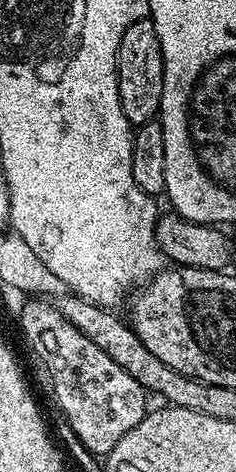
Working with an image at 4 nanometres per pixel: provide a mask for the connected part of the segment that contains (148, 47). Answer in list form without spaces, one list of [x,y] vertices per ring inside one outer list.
[[[149,17],[140,19],[124,32],[118,49],[118,91],[120,92],[120,108],[130,121],[131,127],[137,128],[145,122],[155,121],[164,84],[164,64],[160,52],[160,40],[156,36],[156,28]]]

